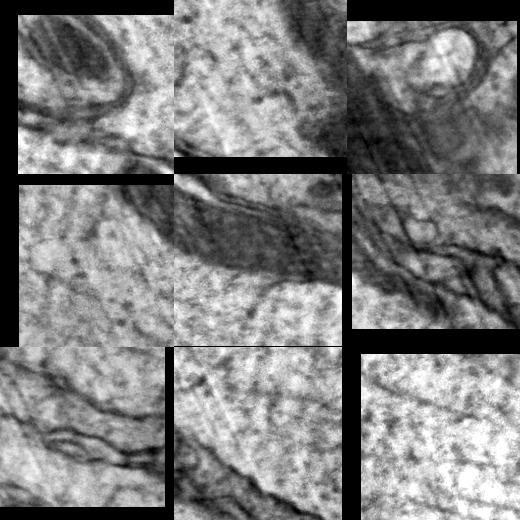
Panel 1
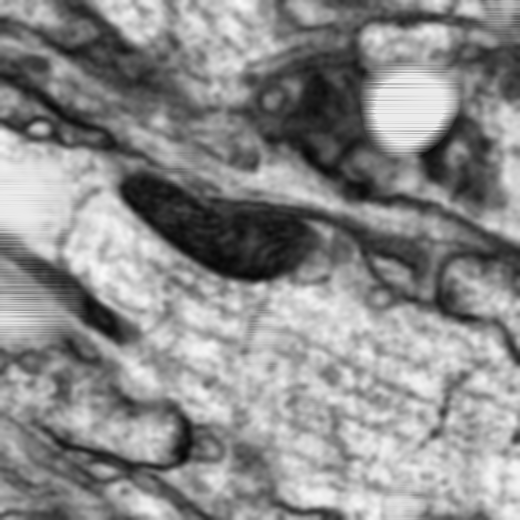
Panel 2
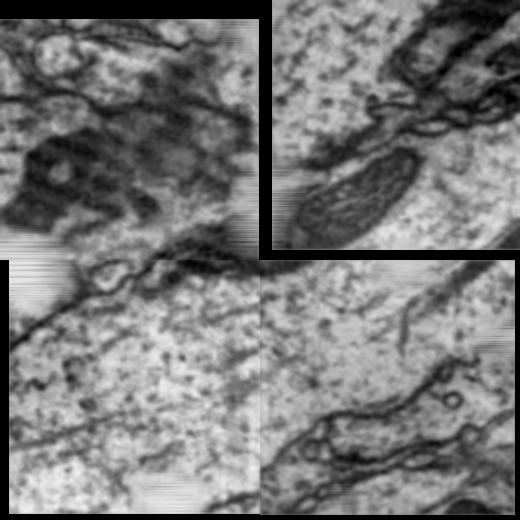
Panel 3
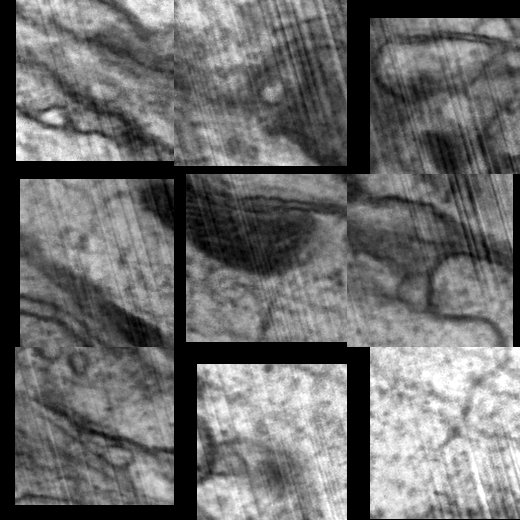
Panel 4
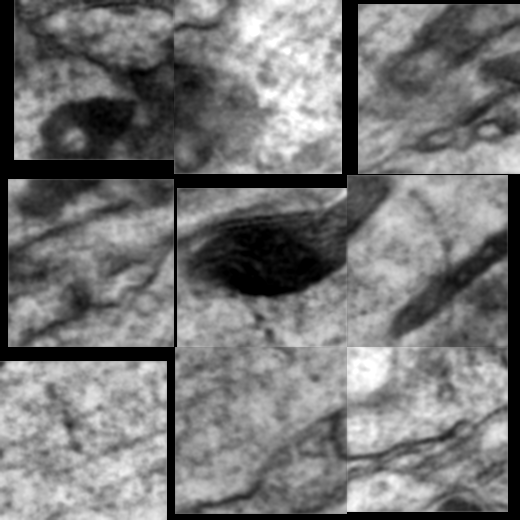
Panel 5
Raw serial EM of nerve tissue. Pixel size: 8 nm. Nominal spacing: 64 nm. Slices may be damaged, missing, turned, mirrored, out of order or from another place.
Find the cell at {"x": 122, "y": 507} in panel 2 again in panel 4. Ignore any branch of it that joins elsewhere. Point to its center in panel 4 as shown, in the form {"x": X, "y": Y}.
{"x": 145, "y": 472}

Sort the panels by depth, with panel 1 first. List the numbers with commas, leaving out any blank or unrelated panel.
1, 3, 5, 2, 4

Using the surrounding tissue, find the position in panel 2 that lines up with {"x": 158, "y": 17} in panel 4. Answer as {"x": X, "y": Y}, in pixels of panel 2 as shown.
{"x": 142, "y": 30}

